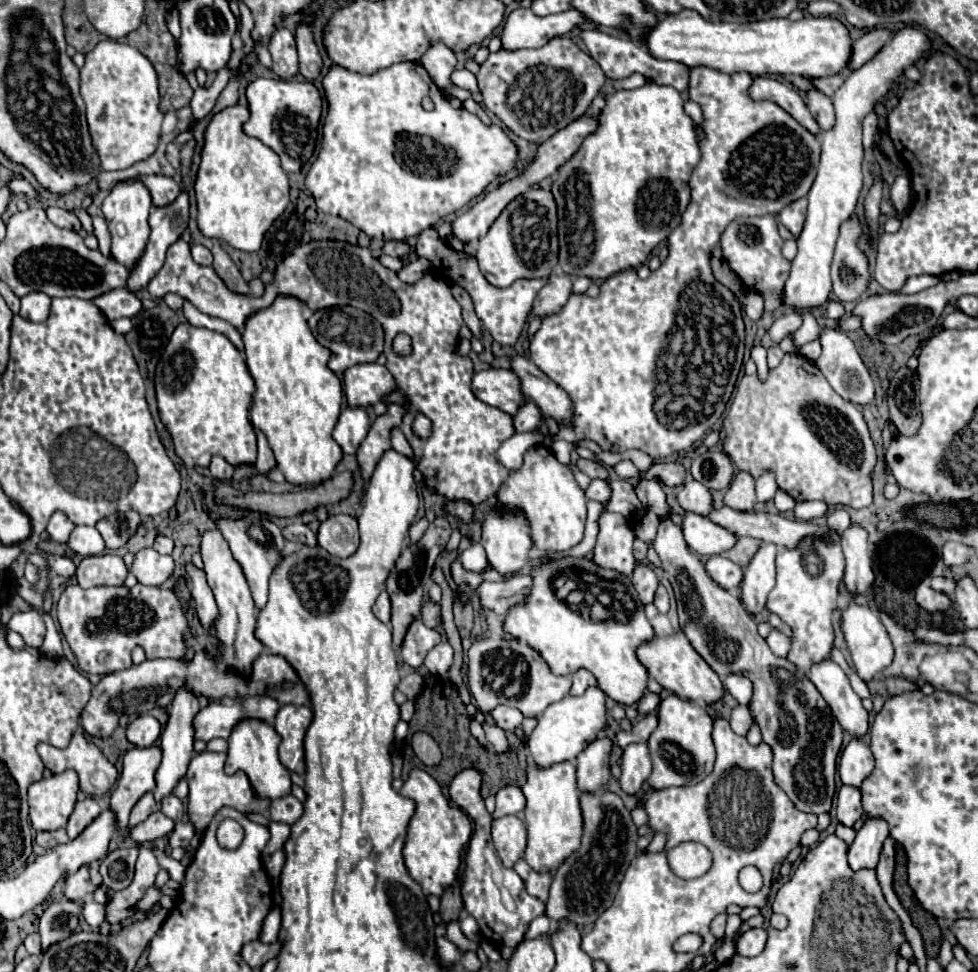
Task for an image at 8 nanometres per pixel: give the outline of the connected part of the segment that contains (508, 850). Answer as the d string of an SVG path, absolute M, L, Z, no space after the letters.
M506 815L492 821L492 839L504 867L514 867L514 863L524 855L526 847L526 827L516 815Z

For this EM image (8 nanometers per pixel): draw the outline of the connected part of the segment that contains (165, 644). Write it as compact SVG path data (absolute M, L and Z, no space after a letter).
M70 583L58 601L58 621L84 673L102 675L128 669L132 665L130 653L136 645L146 651L146 659L180 659L186 655L184 631L188 629L188 619L172 589L138 583L132 589L122 589L120 597L118 587L80 589L76 583Z

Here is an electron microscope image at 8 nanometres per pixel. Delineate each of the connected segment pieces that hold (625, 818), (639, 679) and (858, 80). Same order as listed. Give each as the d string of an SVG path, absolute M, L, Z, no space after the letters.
M602 789L594 795L586 791L580 795L580 803L584 815L582 845L554 873L544 915L552 921L570 919L570 923L586 927L594 923L598 915L614 901L622 875L638 853L638 827L634 825L630 811L626 809L620 795L614 791Z
M570 555L556 561L548 561L542 567L536 567L532 571L532 577L534 577L534 585L530 589L526 605L514 607L508 613L504 621L506 631L518 637L520 641L528 643L530 647L534 647L546 659L552 673L570 677L578 669L588 669L598 679L600 689L610 699L614 699L620 705L636 705L648 689L648 671L638 661L636 649L642 643L654 639L656 633L644 615L644 605L638 599L632 581L616 571L596 567L594 561L590 559L570 557Z
M906 25L890 39L890 43L882 47L882 51L878 51L878 55L874 55L874 59L870 59L870 63L862 65L858 71L852 71L846 77L844 85L834 93L832 101L836 109L836 125L820 135L822 155L818 175L808 193L808 217L798 237L798 253L792 259L792 269L782 291L782 301L786 307L816 309L828 301L832 289L830 261L838 239L838 227L854 213L862 189L862 119L874 109L880 99L886 99L890 95L898 77L904 73L904 67L914 65L930 51L930 37L924 31Z

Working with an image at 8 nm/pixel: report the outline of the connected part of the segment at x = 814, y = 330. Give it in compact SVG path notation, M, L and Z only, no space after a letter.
M803 310L803 323L799 329L793 333L794 342L798 347L802 347L807 342L816 339L821 331L819 324L810 310Z

